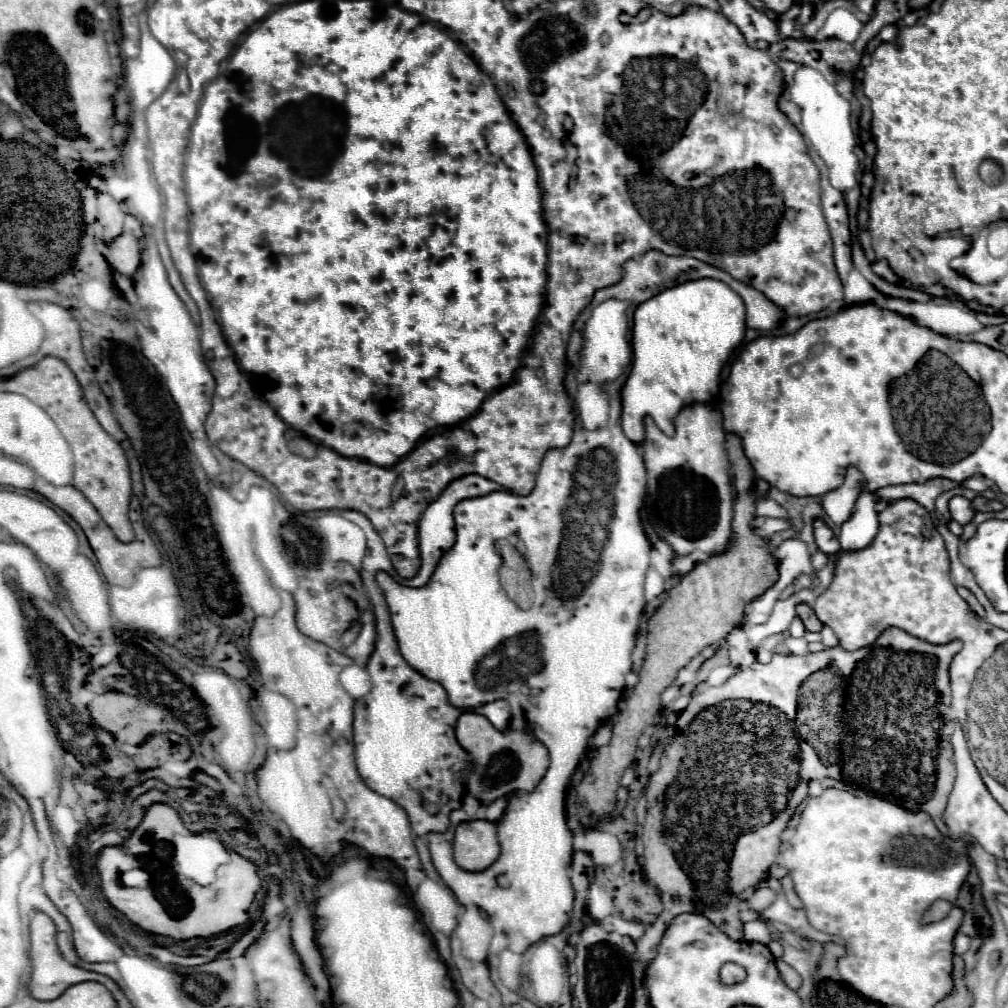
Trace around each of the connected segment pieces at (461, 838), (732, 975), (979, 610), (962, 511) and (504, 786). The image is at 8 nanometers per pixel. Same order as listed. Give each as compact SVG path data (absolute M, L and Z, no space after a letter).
M475 819L463 821L455 829L455 863L467 871L483 871L497 861L501 849L495 823Z
M725 963L721 967L721 981L727 983L727 985L735 985L735 983L741 983L745 979L745 971L743 967L739 967L737 963Z
M959 587L957 591L959 591L959 595L963 597L963 601L971 607L971 611L973 611L977 617L983 617L983 615L985 615L983 607L981 607L981 605L979 605L979 601L973 597L973 593L969 593L969 591L967 591L967 589L963 589L963 587Z
M953 497L949 501L949 511L951 511L951 517L961 525L969 523L973 519L973 515L975 515L975 509L973 509L971 501L965 499L965 497Z
M471 711L461 713L455 735L473 759L473 771L467 775L467 791L481 803L493 803L501 795L511 795L513 791L533 791L549 767L549 751L539 739L517 729L495 731L491 721L483 715Z

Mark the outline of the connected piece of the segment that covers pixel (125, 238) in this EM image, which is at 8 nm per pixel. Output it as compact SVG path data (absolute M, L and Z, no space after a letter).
M121 235L121 239L115 239L111 245L115 259L113 269L131 279L141 263L141 243L131 235Z

